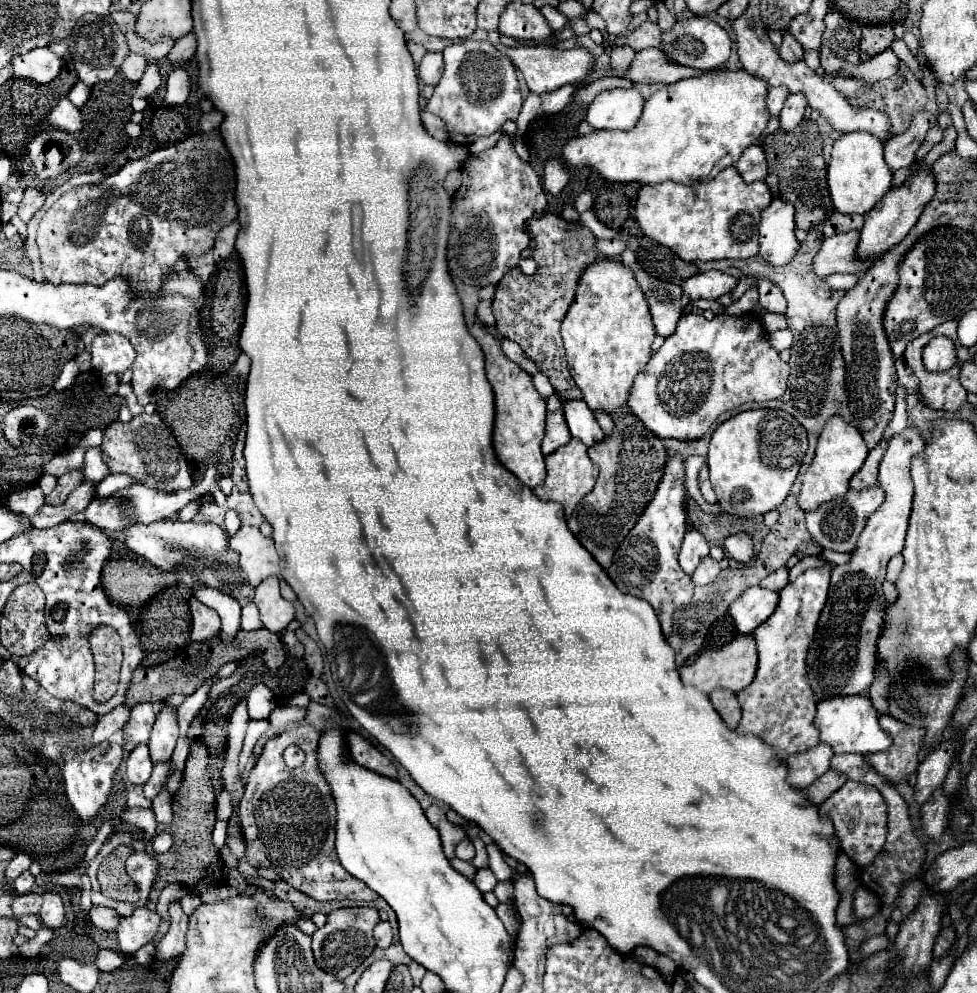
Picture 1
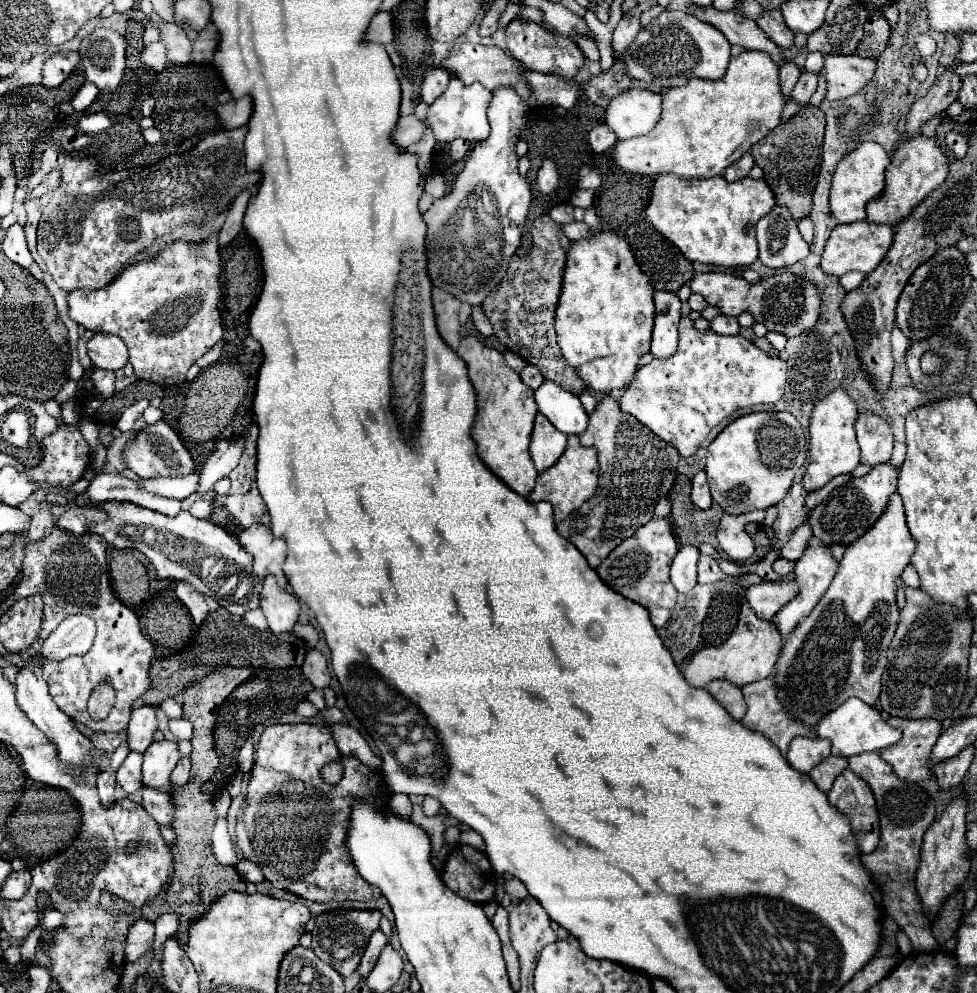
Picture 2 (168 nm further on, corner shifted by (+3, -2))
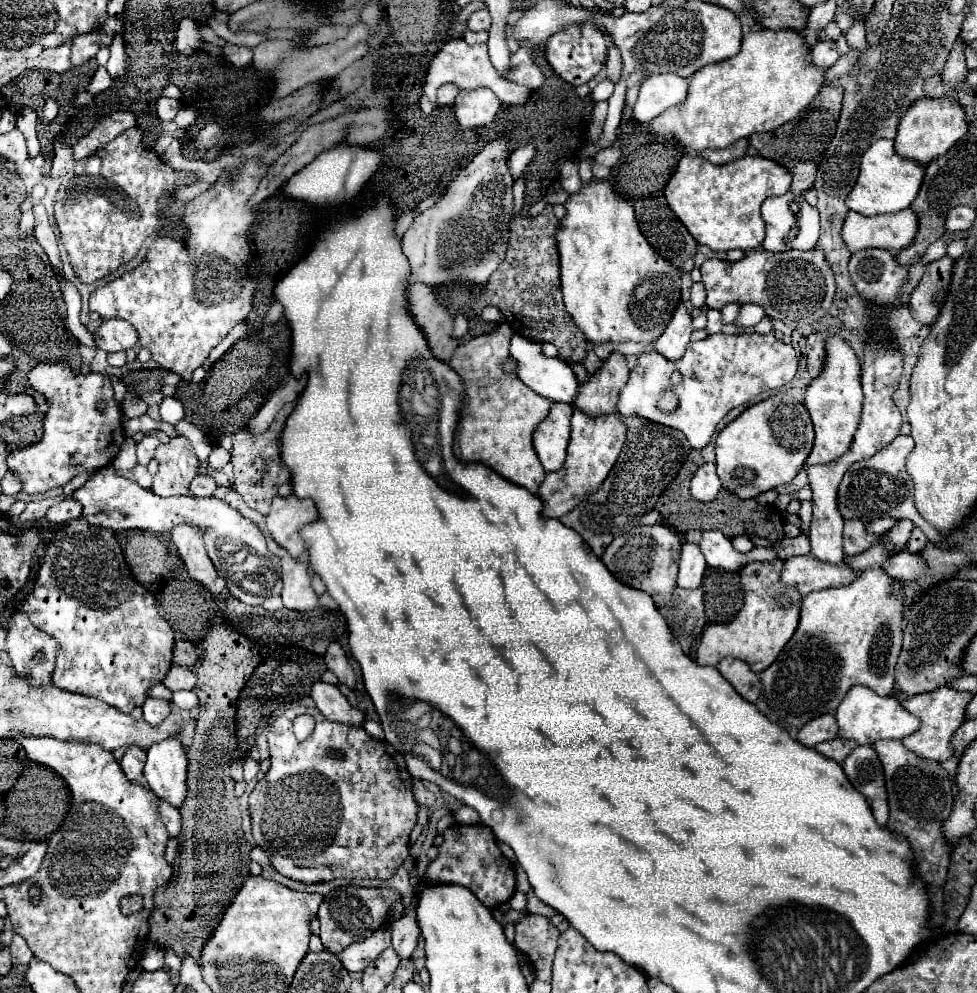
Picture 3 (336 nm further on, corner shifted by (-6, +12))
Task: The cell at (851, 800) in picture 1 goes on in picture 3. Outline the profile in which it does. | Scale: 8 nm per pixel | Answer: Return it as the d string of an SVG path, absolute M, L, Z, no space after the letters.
M858 746L842 764L850 784L866 796L872 814L880 826L888 822L888 802L884 788L884 772L876 752L870 746Z

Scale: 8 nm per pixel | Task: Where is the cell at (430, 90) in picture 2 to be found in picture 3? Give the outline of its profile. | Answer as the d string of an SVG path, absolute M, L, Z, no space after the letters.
M442 84L442 86L438 88L438 104L440 104L440 106L452 104L454 98L456 98L456 94L458 94L456 84Z

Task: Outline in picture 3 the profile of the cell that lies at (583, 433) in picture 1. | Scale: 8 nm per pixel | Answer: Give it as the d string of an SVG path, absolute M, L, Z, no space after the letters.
M514 334L512 336L512 344L510 344L510 354L512 358L518 362L516 374L522 382L526 382L534 392L538 392L540 396L552 400L552 402L564 402L564 404L574 404L576 396L578 396L578 388L580 382L574 374L574 370L566 364L560 362L560 358L544 358L540 352L540 344L524 340L522 336Z

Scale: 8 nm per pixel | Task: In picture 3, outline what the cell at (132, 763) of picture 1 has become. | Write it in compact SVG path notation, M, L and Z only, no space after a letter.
M130 746L126 750L126 754L120 760L120 766L122 766L122 770L124 770L124 774L126 774L128 780L136 780L136 778L142 776L144 758L146 758L146 750L142 750L138 746Z

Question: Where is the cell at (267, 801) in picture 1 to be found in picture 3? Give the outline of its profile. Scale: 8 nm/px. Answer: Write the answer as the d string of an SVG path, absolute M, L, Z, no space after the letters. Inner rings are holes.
M294 708L280 714L270 726L268 748L270 770L264 780L260 780L252 790L248 804L252 818L252 836L256 844L266 850L272 866L282 876L304 884L318 884L336 878L392 878L398 866L408 858L408 838L412 828L416 826L418 810L418 804L412 796L412 778L404 766L404 756L396 752L386 740L374 740L370 734L366 734L364 728L340 726L338 722L334 724L326 720L316 708ZM298 714L312 714L316 718L316 730L304 744L298 742L292 732L292 720ZM326 748L340 750L344 754L344 760L334 762L326 754ZM320 790L328 794L328 798L326 808L322 808L320 804L320 810L316 810L312 800L316 792L320 794ZM308 852L316 858L316 866L298 866L300 858L304 858Z

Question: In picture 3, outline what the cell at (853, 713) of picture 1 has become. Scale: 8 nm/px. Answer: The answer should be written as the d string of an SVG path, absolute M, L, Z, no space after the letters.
M854 686L844 702L840 702L836 710L836 720L840 726L840 738L844 740L856 740L858 744L874 744L882 738L904 738L918 730L920 720L912 716L908 710L902 708L902 704L892 696L878 696L876 692L868 690L866 686Z

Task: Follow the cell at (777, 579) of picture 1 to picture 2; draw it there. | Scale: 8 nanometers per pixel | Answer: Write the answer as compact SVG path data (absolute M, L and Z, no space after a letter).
M777 558L775 560L775 564L773 564L773 570L783 578L783 576L787 576L787 574L791 574L793 572L793 568L795 568L795 562L791 562L791 560L785 560L785 558Z

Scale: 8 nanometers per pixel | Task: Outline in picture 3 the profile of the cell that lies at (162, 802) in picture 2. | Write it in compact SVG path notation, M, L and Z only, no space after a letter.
M158 798L158 814L168 830L170 836L178 836L180 834L180 810L172 804L168 804L166 800Z

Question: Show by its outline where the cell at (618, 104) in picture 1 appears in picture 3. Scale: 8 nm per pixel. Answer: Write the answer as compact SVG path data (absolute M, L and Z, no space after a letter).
M652 74L640 86L638 100L634 104L634 118L640 124L660 116L670 106L680 104L688 94L688 80L676 74Z

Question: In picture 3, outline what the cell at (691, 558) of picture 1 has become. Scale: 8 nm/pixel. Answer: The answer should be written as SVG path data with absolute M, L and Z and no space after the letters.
M686 542L682 546L682 556L680 556L680 574L678 574L678 586L680 588L698 588L702 584L706 572L706 560L704 554L700 552L698 544Z

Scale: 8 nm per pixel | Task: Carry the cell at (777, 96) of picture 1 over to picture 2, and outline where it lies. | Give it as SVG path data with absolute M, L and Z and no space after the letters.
M787 60L787 64L781 66L781 86L787 94L793 90L799 74L801 74L801 68L793 60Z

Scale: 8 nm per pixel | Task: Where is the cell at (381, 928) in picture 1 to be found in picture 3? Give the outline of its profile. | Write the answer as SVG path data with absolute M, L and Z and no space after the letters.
M382 926L380 930L376 930L370 938L348 946L348 950L340 952L340 960L344 964L346 970L350 972L362 972L368 964L372 964L380 952L384 952L390 946L390 930L388 926Z

